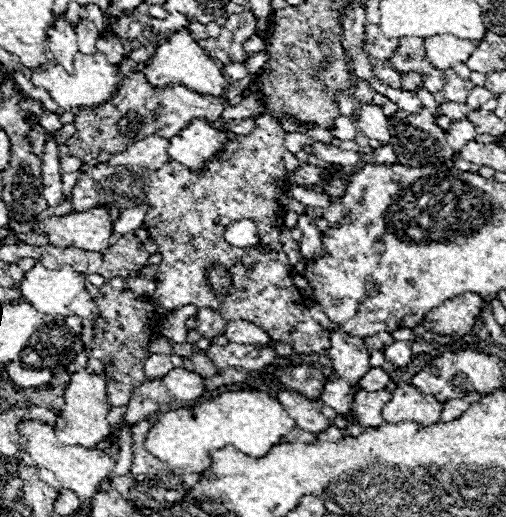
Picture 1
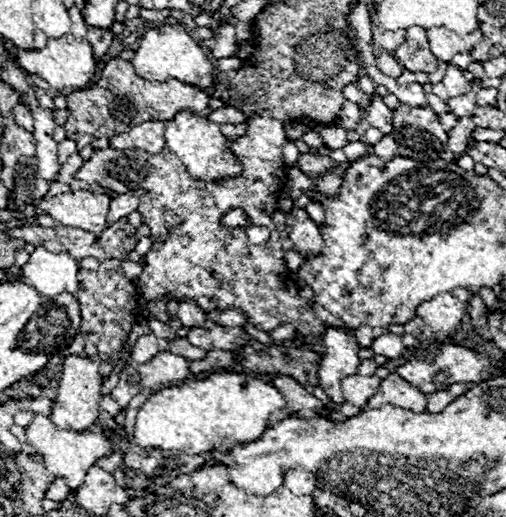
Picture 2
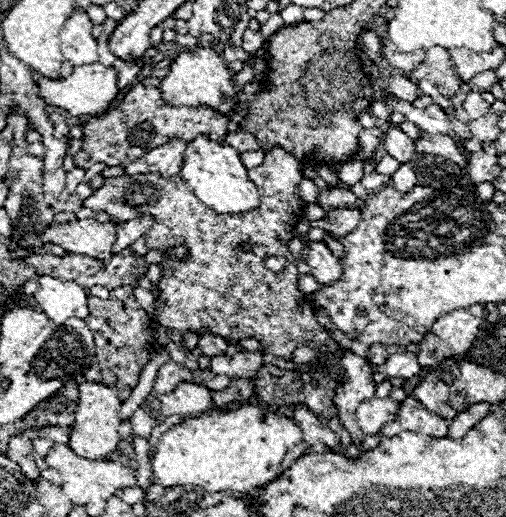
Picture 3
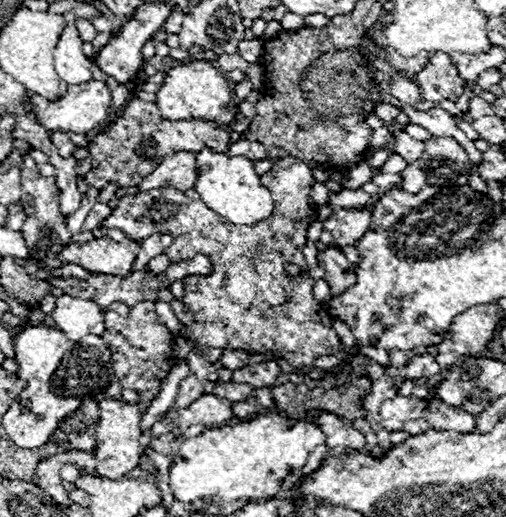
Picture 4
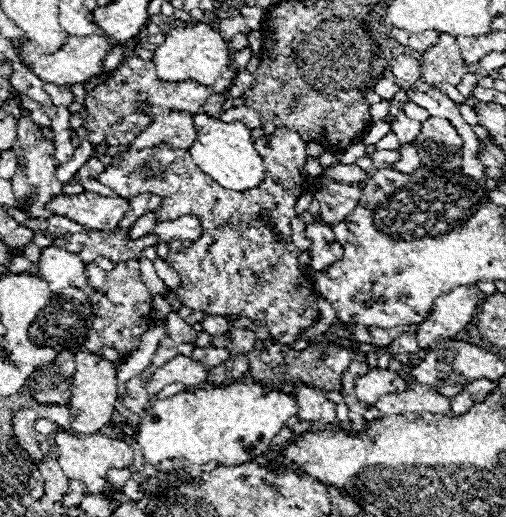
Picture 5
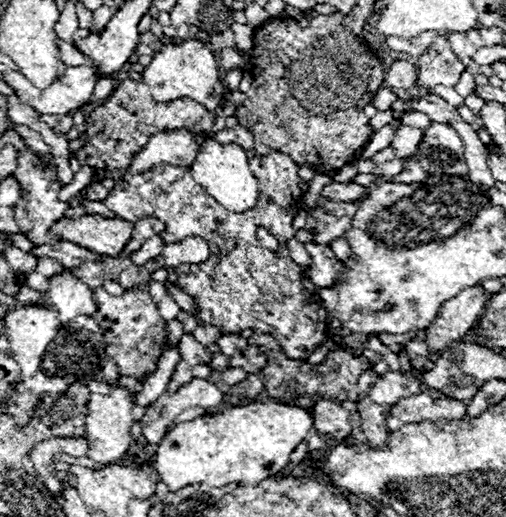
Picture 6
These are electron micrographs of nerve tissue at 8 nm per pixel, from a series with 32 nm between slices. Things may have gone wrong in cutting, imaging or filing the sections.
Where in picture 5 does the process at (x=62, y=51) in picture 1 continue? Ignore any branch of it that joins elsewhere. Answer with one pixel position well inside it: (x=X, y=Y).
(x=73, y=18)

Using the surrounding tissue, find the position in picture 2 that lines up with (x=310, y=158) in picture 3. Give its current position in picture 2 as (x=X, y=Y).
(x=296, y=127)

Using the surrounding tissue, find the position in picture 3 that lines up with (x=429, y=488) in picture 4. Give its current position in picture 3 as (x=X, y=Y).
(x=399, y=493)

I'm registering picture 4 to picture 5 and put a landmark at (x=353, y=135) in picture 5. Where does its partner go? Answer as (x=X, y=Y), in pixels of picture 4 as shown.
(x=359, y=161)

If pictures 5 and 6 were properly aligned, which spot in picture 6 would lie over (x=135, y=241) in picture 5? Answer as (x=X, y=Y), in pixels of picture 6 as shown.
(x=143, y=264)

